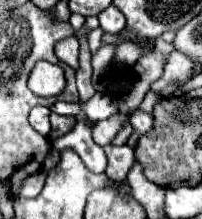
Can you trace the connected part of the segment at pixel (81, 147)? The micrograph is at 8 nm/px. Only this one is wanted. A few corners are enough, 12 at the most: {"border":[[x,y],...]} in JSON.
{"border":[[82,122],[52,148],[72,148],[86,166],[104,172],[104,150],[92,140],[90,128]]}

